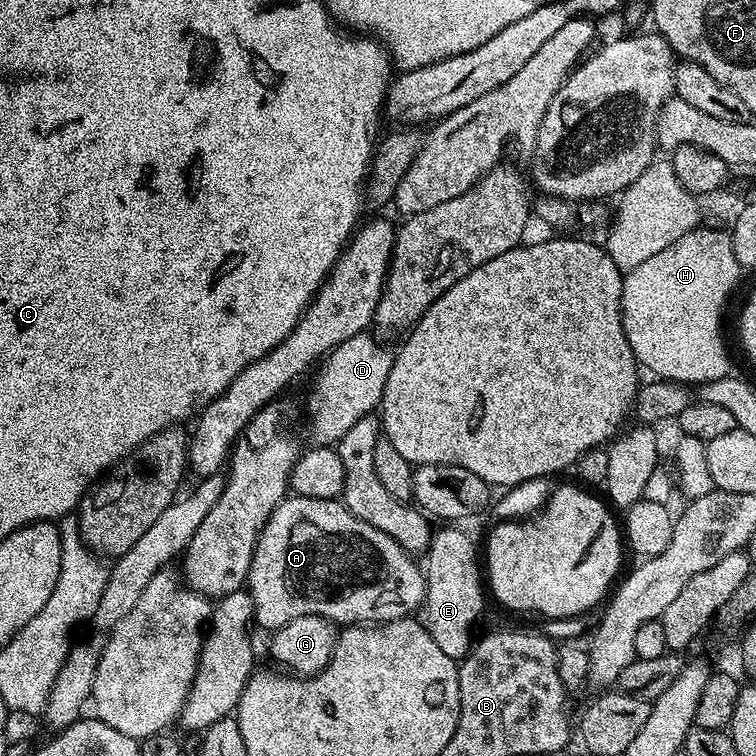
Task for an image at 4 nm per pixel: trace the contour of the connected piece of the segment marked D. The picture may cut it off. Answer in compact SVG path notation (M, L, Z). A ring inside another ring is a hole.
M367 331L346 338L319 361L308 392L308 432L316 446L332 446L364 416L371 416L379 409L386 386L386 378L392 369L393 353L376 344Z

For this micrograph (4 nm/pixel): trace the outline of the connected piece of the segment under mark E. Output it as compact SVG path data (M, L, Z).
M440 526L433 531L432 541L428 544L428 551L422 560L422 568L424 573L424 579L426 581L424 585L424 603L422 605L422 613L424 612L424 616L422 615L422 623L424 629L428 631L430 634L430 638L434 638L434 642L438 647L442 650L442 654L446 654L449 656L451 660L461 661L465 656L468 655L468 651L471 650L472 645L474 643L474 635L472 636L472 627L476 624L476 619L480 616L480 611L484 608L484 592L486 596L486 588L482 583L482 564L476 561L476 544L471 540L470 537L467 536L466 533L463 532L463 527L460 526Z

